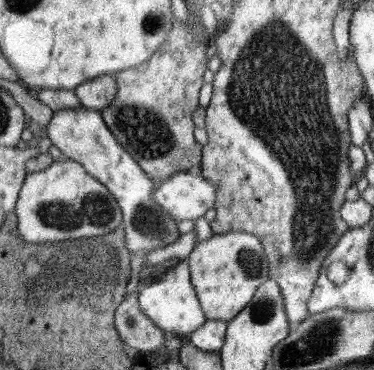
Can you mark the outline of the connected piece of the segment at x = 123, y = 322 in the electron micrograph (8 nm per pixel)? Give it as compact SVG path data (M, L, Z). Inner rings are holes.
M139 288L125 296L121 308L115 312L113 326L125 342L125 346L135 348L139 354L149 354L165 344L165 332L157 328L151 318L147 318L139 306Z

